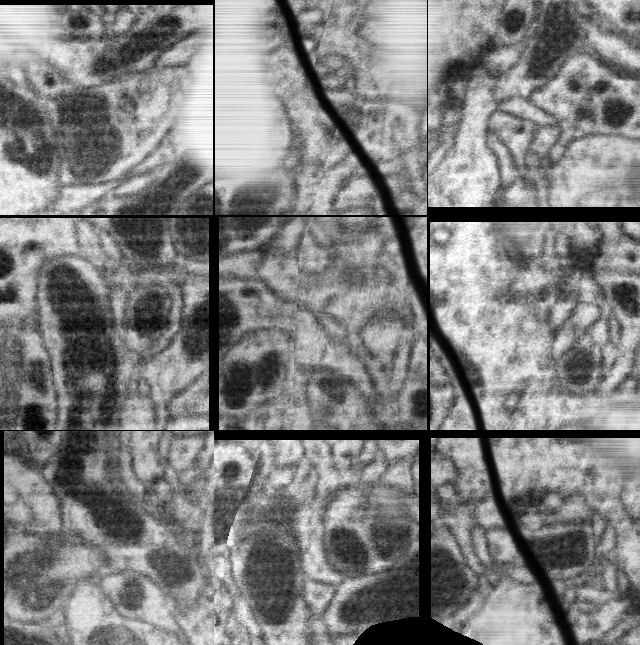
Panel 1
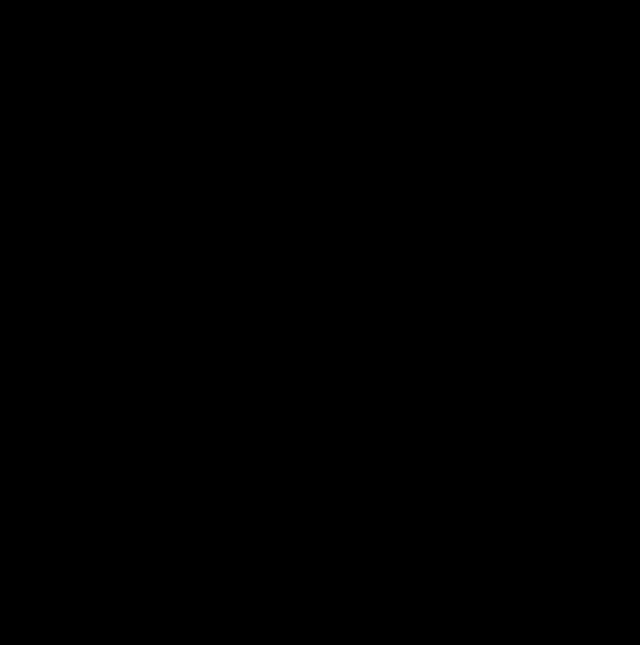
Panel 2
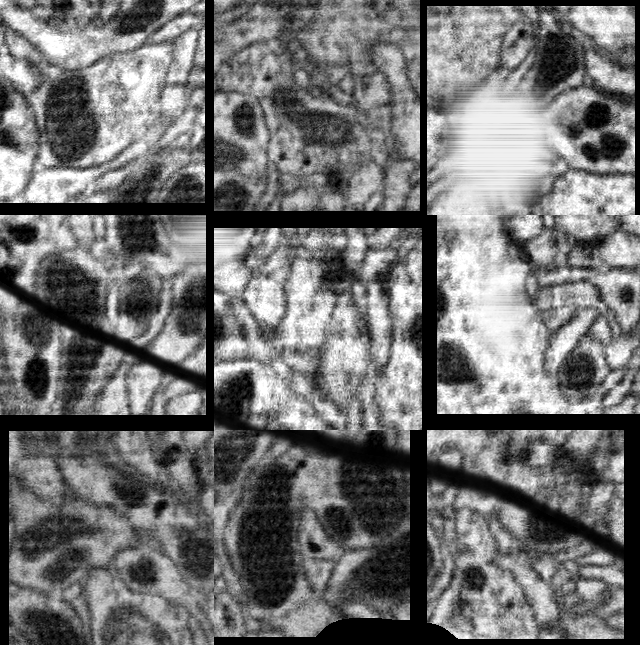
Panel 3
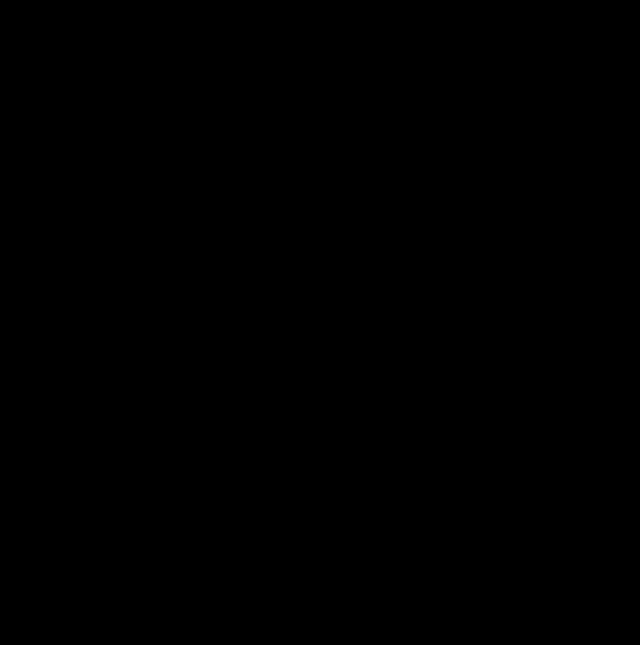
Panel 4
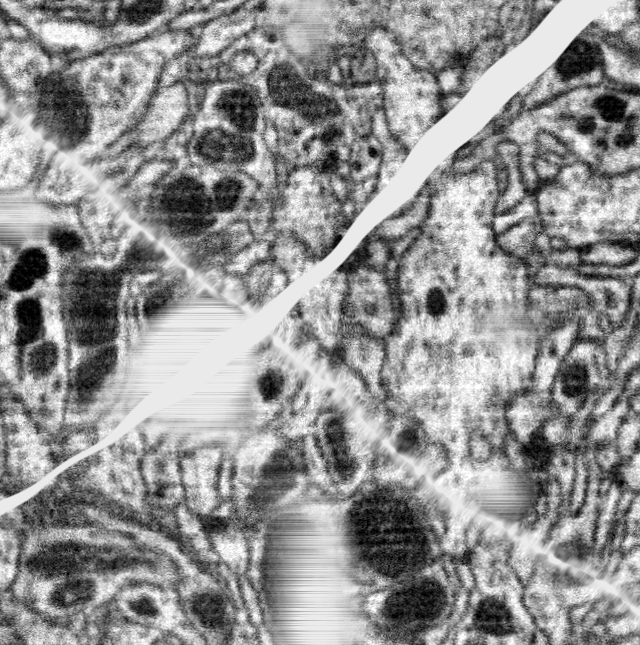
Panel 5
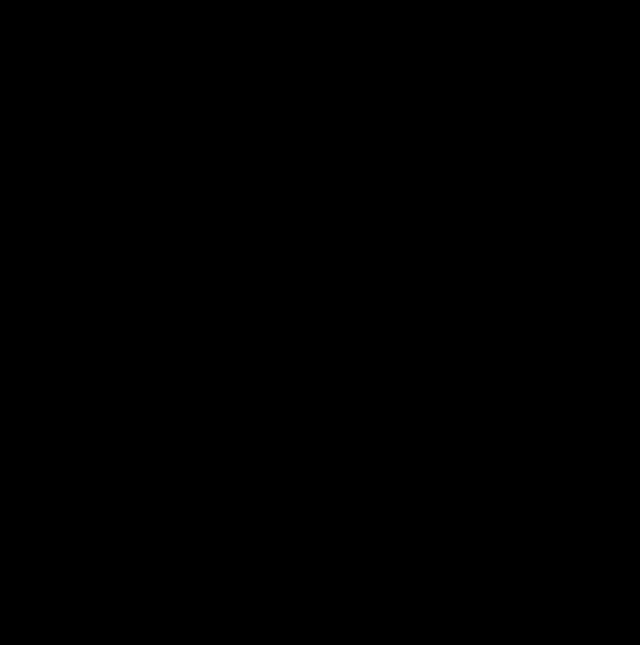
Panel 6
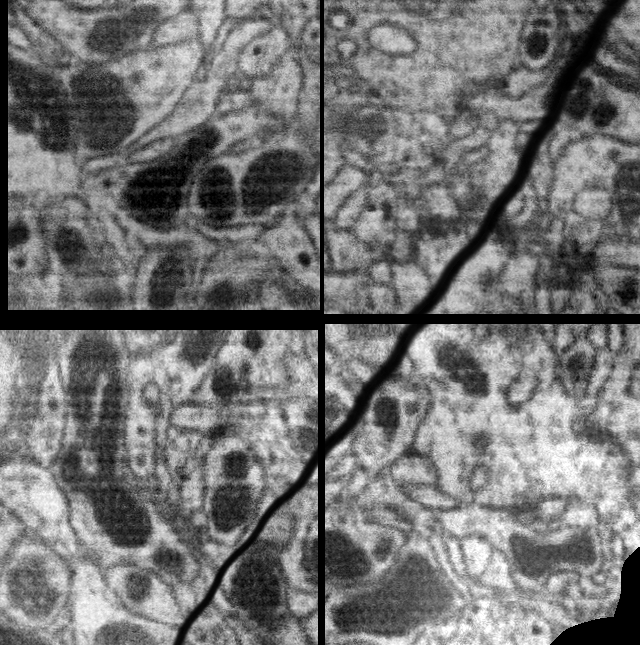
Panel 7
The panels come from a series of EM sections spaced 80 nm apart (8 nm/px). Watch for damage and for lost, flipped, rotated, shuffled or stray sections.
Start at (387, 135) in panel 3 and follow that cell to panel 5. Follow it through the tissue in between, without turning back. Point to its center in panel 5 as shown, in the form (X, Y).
(307, 121)

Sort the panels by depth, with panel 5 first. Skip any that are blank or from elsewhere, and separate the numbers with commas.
5, 3, 1, 7

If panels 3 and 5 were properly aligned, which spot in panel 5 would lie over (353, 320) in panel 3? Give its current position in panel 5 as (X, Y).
(367, 293)

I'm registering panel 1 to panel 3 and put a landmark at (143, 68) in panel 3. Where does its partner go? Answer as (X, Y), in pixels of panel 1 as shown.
(160, 88)

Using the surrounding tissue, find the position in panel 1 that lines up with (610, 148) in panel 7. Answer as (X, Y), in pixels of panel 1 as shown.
(617, 146)

